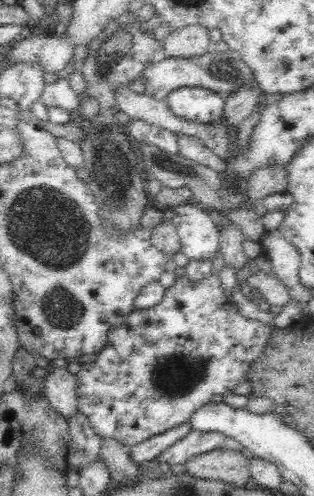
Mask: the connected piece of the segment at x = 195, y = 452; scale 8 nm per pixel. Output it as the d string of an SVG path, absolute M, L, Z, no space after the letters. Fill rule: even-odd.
M191 430L182 440L172 444L170 448L155 456L156 462L166 464L184 464L189 458L208 453L212 450L232 450L242 452L240 442L221 434L220 432L201 432Z

